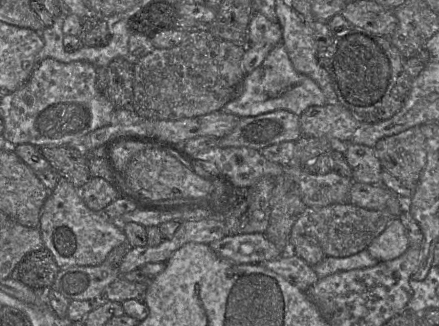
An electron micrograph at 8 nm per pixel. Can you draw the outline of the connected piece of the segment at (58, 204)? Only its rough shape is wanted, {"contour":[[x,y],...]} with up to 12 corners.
{"contour":[[60,177],[41,208],[60,269],[100,265],[127,242]]}

